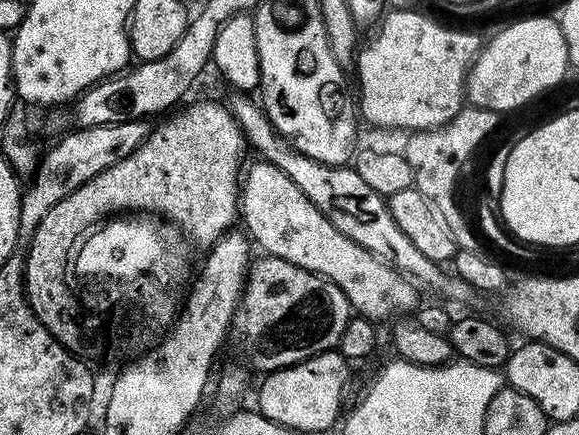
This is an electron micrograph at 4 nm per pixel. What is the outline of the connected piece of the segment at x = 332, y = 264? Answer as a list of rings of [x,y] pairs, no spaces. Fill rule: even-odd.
[[[257,161],[251,166],[249,163],[240,182],[240,222],[247,235],[257,245],[259,242],[267,255],[290,261],[338,285],[361,317],[379,320],[413,304],[415,287],[406,275],[360,248],[356,240],[344,236],[344,232],[340,232],[336,224],[332,224],[296,184],[292,184],[292,180],[288,180],[284,171],[271,162]]]

